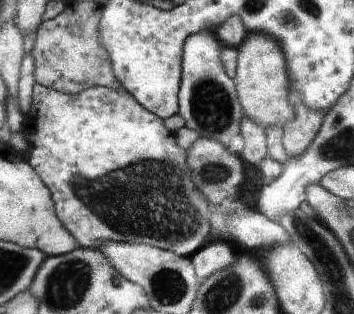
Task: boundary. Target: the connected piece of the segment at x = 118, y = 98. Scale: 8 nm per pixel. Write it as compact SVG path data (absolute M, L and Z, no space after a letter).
M35 83L33 85L32 105L29 112L24 114L25 122L22 124L24 137L29 144L27 159L35 172L41 177L45 186L52 193L56 214L68 231L76 238L79 247L85 249L101 249L106 243L145 243L165 250L175 251L182 257L188 257L193 252L199 252L199 248L207 242L211 234L211 214L213 203L193 183L192 168L189 166L188 152L183 150L175 136L167 130L165 122L159 115L148 111L134 96L125 89L112 89L102 86L90 86L81 93L67 94L65 91L56 91L51 87Z

